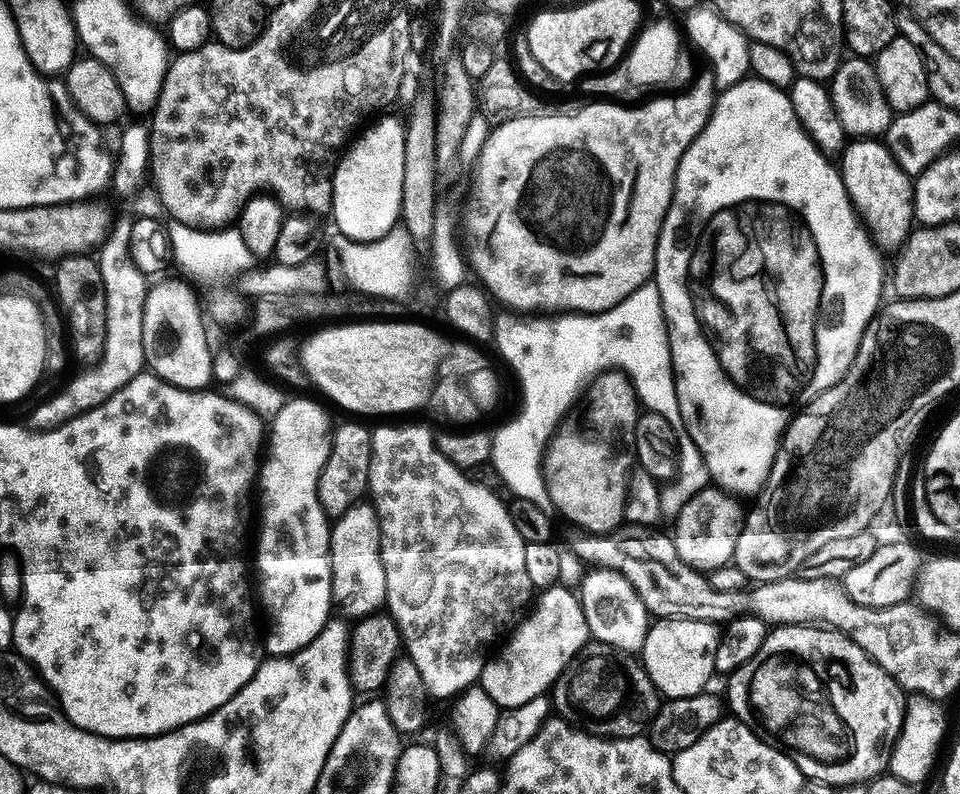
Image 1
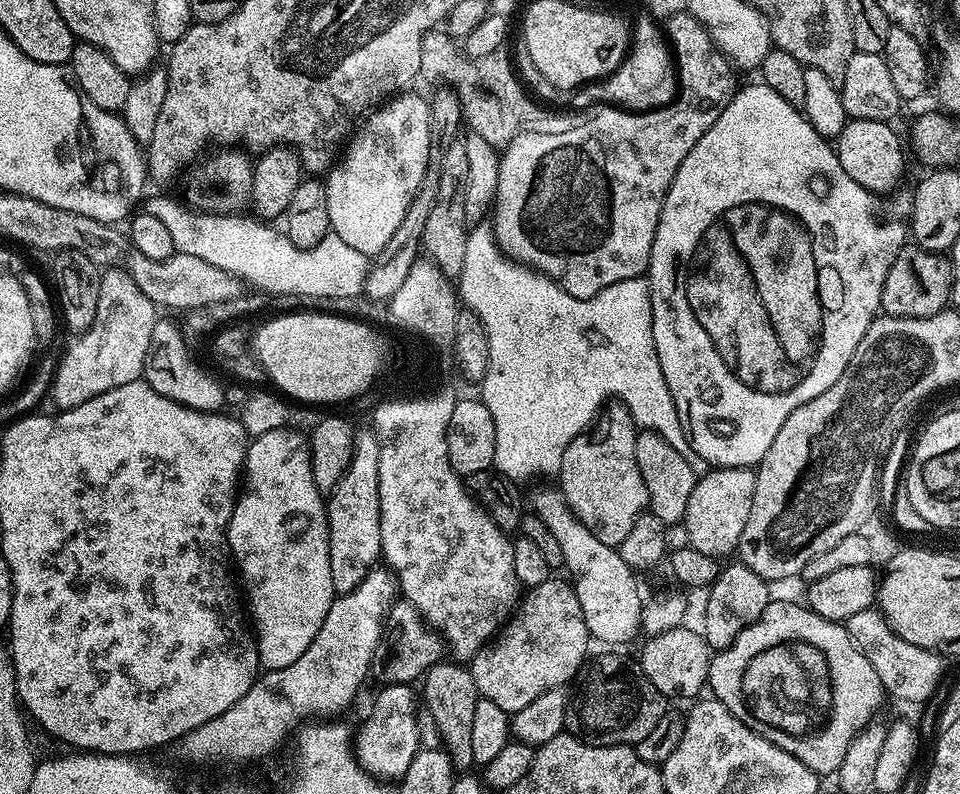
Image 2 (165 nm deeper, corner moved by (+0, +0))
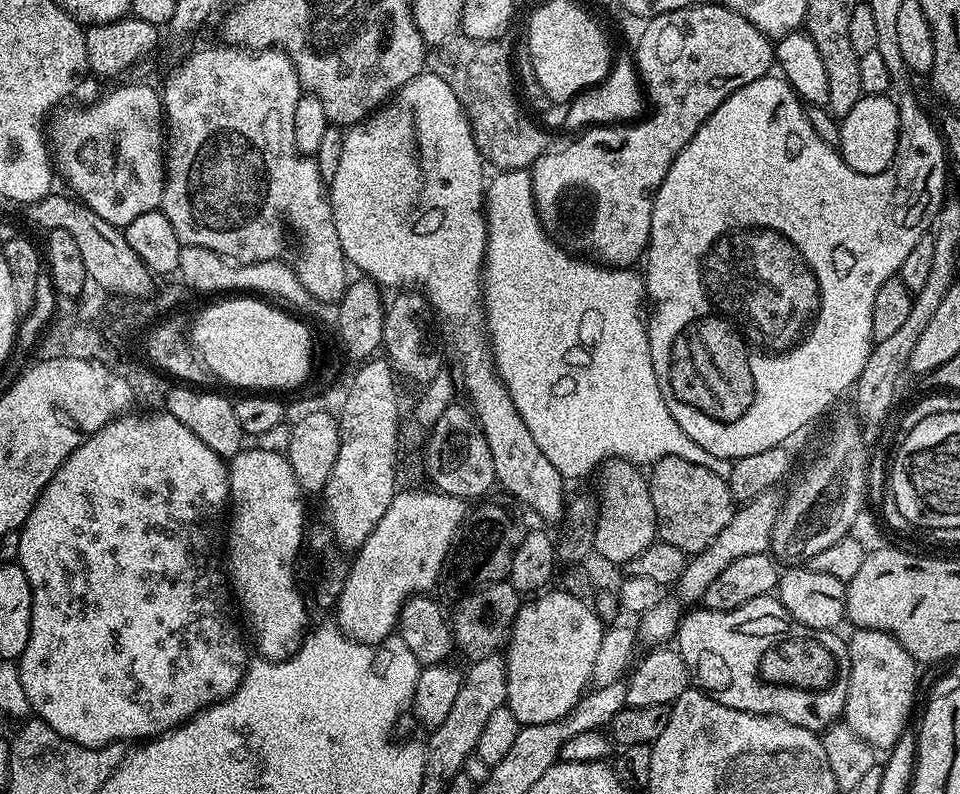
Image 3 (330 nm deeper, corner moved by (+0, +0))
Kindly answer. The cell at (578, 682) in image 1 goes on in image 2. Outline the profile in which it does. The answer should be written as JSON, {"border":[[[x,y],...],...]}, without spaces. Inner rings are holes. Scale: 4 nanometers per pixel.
{"border":[[[604,650],[601,656],[593,655],[587,661],[584,681],[580,684],[580,705],[576,708],[581,726],[588,731],[583,733],[582,739],[585,744],[634,746],[670,711],[670,700],[656,691],[633,661],[631,664],[626,657],[615,656],[612,652],[615,651]]]}

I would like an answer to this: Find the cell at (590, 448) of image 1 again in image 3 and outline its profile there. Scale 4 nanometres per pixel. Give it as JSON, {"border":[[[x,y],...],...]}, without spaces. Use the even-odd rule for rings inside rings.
{"border":[[[608,458],[599,465],[599,474],[600,500],[598,496],[596,527],[592,529],[592,547],[595,555],[600,555],[612,564],[625,566],[657,539],[654,502],[650,502],[645,473],[629,460]]]}

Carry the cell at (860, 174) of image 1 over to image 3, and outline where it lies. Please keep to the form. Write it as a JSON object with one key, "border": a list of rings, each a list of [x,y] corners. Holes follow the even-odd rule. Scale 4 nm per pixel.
{"border":[[[861,95],[858,102],[854,102],[854,110],[850,110],[850,114],[846,114],[839,121],[840,126],[840,142],[838,151],[844,158],[844,163],[851,171],[862,174],[863,176],[873,176],[882,170],[886,170],[892,164],[892,160],[896,157],[896,147],[900,144],[900,125],[902,117],[897,101],[892,100],[891,95],[870,96]]]}

